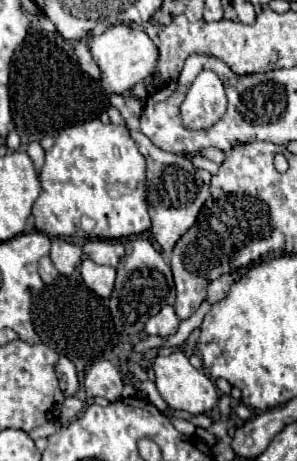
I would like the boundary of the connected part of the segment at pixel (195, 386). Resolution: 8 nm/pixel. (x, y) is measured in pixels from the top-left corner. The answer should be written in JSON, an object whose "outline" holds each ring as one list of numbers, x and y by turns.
{"outline":[[172,353,166,357,154,359,154,373,156,373,156,387,162,399,172,409,184,409,192,415,198,413,210,413,218,405,218,391,210,377,206,377,202,371,194,369,184,353]]}

